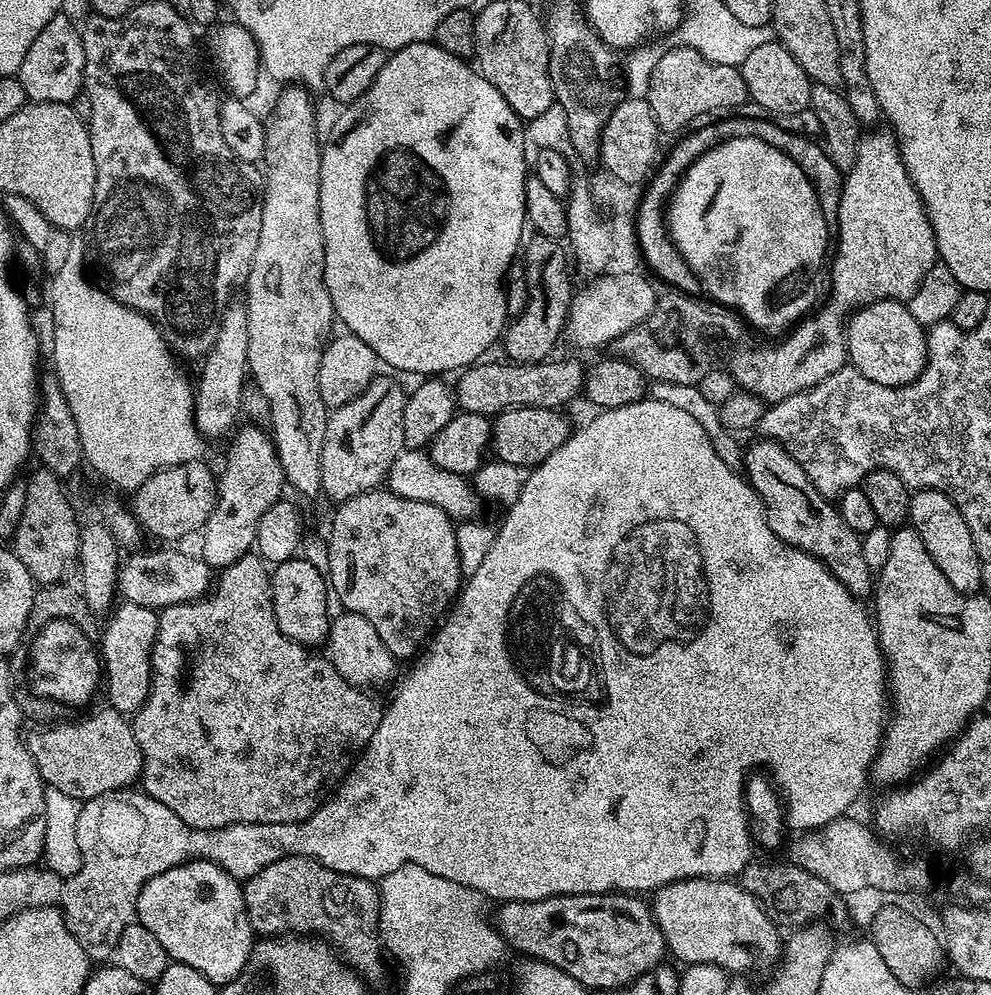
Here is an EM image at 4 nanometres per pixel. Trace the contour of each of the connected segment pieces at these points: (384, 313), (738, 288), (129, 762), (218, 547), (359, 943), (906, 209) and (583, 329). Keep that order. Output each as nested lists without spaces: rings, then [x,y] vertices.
[[[423,40],[423,41],[422,41],[422,42],[414,42],[414,43],[413,43],[413,44],[411,44],[411,45],[410,45],[410,46],[406,46],[406,47],[405,47],[405,48],[398,48],[398,49],[395,49],[395,51],[393,51],[393,52],[392,52],[392,53],[391,53],[391,55],[389,55],[389,56],[388,56],[388,57],[387,57],[387,59],[385,59],[385,62],[384,62],[384,65],[383,65],[383,66],[382,66],[382,70],[378,70],[378,78],[374,78],[374,82],[373,82],[373,83],[372,83],[372,85],[371,85],[371,86],[370,86],[370,90],[366,90],[366,94],[362,94],[362,95],[361,95],[361,96],[359,96],[359,97],[358,97],[358,98],[357,98],[357,99],[356,99],[356,100],[353,100],[353,101],[352,101],[352,103],[351,103],[351,104],[349,104],[349,105],[347,105],[347,107],[345,107],[345,108],[344,108],[344,109],[343,109],[343,111],[344,111],[344,113],[342,113],[342,114],[341,114],[341,116],[340,116],[340,117],[338,117],[338,118],[337,118],[337,120],[336,120],[336,125],[334,125],[334,126],[333,126],[333,128],[332,128],[332,132],[333,132],[333,134],[334,134],[334,135],[336,135],[336,136],[340,136],[340,137],[338,137],[338,138],[337,138],[337,140],[336,140],[336,141],[334,141],[334,142],[333,142],[333,144],[328,144],[328,143],[325,143],[325,144],[324,144],[324,145],[323,145],[323,148],[322,148],[322,151],[321,151],[321,153],[320,153],[320,221],[321,221],[321,222],[322,222],[322,238],[323,238],[323,239],[324,239],[324,281],[325,281],[325,282],[326,282],[326,290],[327,290],[327,291],[328,291],[328,293],[329,293],[329,294],[330,294],[330,302],[331,302],[331,303],[332,303],[332,311],[333,311],[333,313],[335,313],[335,315],[336,315],[336,316],[337,316],[337,317],[338,317],[338,320],[339,320],[339,323],[340,323],[340,320],[341,320],[341,322],[342,322],[342,323],[344,323],[344,324],[345,324],[345,326],[346,326],[346,327],[348,327],[348,328],[345,328],[345,329],[347,329],[347,331],[348,331],[348,332],[349,332],[349,333],[351,333],[351,335],[354,335],[354,336],[357,336],[357,337],[358,337],[358,338],[362,338],[362,342],[366,342],[366,346],[370,346],[370,350],[374,350],[374,354],[375,354],[375,355],[376,355],[376,358],[377,358],[377,361],[379,361],[379,363],[380,363],[380,364],[381,364],[381,365],[384,365],[384,364],[389,364],[389,366],[390,366],[390,367],[392,367],[392,368],[397,368],[397,370],[398,370],[398,371],[400,371],[400,372],[417,372],[417,374],[418,374],[418,375],[420,375],[420,376],[418,376],[418,377],[420,377],[420,378],[432,378],[432,377],[435,377],[435,376],[436,376],[436,375],[437,375],[437,374],[444,374],[444,373],[440,373],[440,372],[452,372],[452,371],[454,371],[454,372],[453,372],[453,373],[455,373],[455,372],[456,372],[456,371],[457,371],[457,370],[463,370],[463,369],[466,369],[466,368],[471,368],[471,367],[472,367],[472,365],[473,365],[473,364],[475,364],[475,363],[477,363],[477,361],[479,361],[479,360],[480,360],[480,359],[481,359],[481,357],[483,357],[483,356],[480,356],[480,355],[482,355],[482,354],[483,354],[483,352],[484,352],[484,351],[486,351],[486,350],[487,350],[487,348],[488,348],[488,347],[490,347],[490,346],[491,346],[491,344],[492,344],[492,343],[494,343],[494,342],[495,342],[495,340],[496,340],[496,343],[497,343],[497,341],[499,341],[499,340],[500,340],[500,339],[501,339],[501,336],[502,336],[502,333],[503,333],[503,332],[504,332],[504,331],[505,331],[505,328],[506,328],[506,321],[507,321],[507,320],[508,320],[508,319],[509,319],[509,314],[508,314],[508,307],[507,307],[507,306],[506,306],[506,298],[505,298],[505,297],[504,297],[504,286],[503,286],[503,283],[502,283],[502,281],[503,281],[503,280],[504,280],[504,279],[505,279],[505,277],[507,277],[507,274],[508,274],[508,269],[509,269],[509,268],[511,268],[511,267],[512,267],[512,265],[513,265],[513,263],[514,263],[514,261],[515,261],[515,260],[516,260],[516,259],[517,259],[517,256],[518,256],[518,249],[519,249],[519,248],[520,248],[520,247],[521,247],[521,244],[522,244],[522,239],[521,239],[521,240],[520,240],[520,235],[522,235],[522,234],[523,234],[523,232],[524,232],[524,228],[525,228],[525,229],[526,229],[526,217],[525,217],[525,214],[524,214],[524,199],[525,199],[525,198],[526,198],[526,182],[527,182],[527,181],[528,181],[528,177],[529,177],[529,175],[530,175],[530,169],[528,169],[528,160],[527,160],[527,158],[526,158],[526,157],[524,157],[524,144],[525,144],[525,145],[526,145],[526,128],[525,128],[525,125],[524,125],[524,124],[523,124],[523,123],[522,123],[522,121],[521,121],[521,119],[520,119],[520,117],[519,117],[519,116],[516,116],[516,115],[515,115],[515,114],[514,114],[514,110],[510,110],[510,106],[509,106],[509,105],[508,105],[508,103],[507,103],[507,102],[506,102],[506,98],[502,98],[502,94],[498,94],[498,90],[497,90],[497,89],[496,89],[496,87],[495,87],[495,86],[494,86],[494,85],[492,85],[492,84],[491,84],[491,82],[490,82],[490,81],[488,81],[488,79],[487,79],[487,78],[486,78],[486,77],[485,77],[485,76],[481,76],[481,75],[480,75],[480,73],[479,73],[479,71],[477,71],[477,69],[476,69],[476,68],[475,68],[475,67],[473,67],[473,65],[472,65],[472,64],[471,64],[471,63],[469,63],[469,64],[470,64],[470,65],[468,65],[468,63],[469,63],[469,61],[468,61],[468,60],[467,60],[467,59],[464,59],[464,58],[461,58],[461,57],[458,57],[458,56],[455,56],[455,55],[454,55],[454,54],[450,54],[450,53],[449,53],[449,52],[447,52],[447,51],[446,51],[446,50],[442,50],[442,46],[438,46],[438,45],[437,45],[437,44],[436,44],[436,43],[435,43],[435,42],[429,42],[429,41],[427,41],[427,40]]]
[[[731,136],[728,140],[722,140],[710,150],[706,150],[684,172],[676,189],[666,204],[666,231],[672,238],[672,245],[682,254],[682,258],[688,263],[688,268],[694,270],[701,289],[709,292],[714,299],[725,309],[735,310],[749,325],[756,328],[765,328],[768,332],[776,332],[779,328],[788,330],[801,318],[809,315],[813,307],[812,299],[816,296],[816,275],[820,272],[820,263],[824,255],[829,255],[830,229],[826,226],[826,218],[822,218],[822,206],[818,202],[818,194],[814,186],[809,182],[808,176],[781,148],[770,146],[770,142],[762,142],[756,136]]]
[[[104,706],[101,712],[80,720],[77,724],[57,722],[51,726],[41,727],[41,732],[27,733],[26,743],[34,762],[38,766],[40,776],[45,785],[54,790],[62,790],[62,794],[70,794],[70,798],[86,802],[90,798],[98,798],[98,794],[118,792],[122,788],[132,788],[141,779],[144,770],[142,750],[134,738],[134,730],[129,717],[117,712],[111,706]]]
[[[244,432],[228,448],[224,469],[219,469],[216,486],[216,505],[204,524],[204,541],[199,555],[213,570],[223,570],[249,555],[256,547],[258,522],[262,514],[285,495],[286,481],[282,462],[276,453],[271,435],[264,432]]]
[[[287,856],[278,862],[270,862],[270,866],[266,866],[266,870],[258,870],[258,874],[254,874],[248,880],[243,881],[242,887],[244,890],[244,905],[246,906],[248,921],[250,922],[253,933],[255,933],[257,937],[279,938],[293,934],[311,934],[313,937],[331,944],[340,959],[343,960],[357,976],[369,978],[368,976],[380,976],[383,974],[385,957],[382,955],[382,941],[380,938],[380,894],[377,885],[373,883],[373,881],[362,878],[361,876],[351,876],[350,874],[335,872],[326,866],[322,866],[322,862],[311,860],[309,856]]]
[[[872,130],[869,134],[861,135],[860,145],[858,146],[858,158],[854,162],[852,171],[844,177],[844,189],[842,190],[842,202],[838,206],[838,235],[840,241],[835,241],[834,256],[836,252],[836,261],[832,264],[832,297],[828,300],[828,305],[821,312],[813,311],[807,318],[801,319],[787,333],[788,336],[781,344],[776,344],[773,348],[744,348],[741,352],[736,352],[732,356],[732,364],[730,363],[730,371],[732,377],[736,380],[737,389],[756,395],[758,399],[768,404],[777,404],[779,400],[790,398],[794,394],[798,394],[802,390],[806,390],[810,386],[818,386],[818,382],[822,382],[826,378],[830,378],[830,374],[834,374],[839,368],[845,367],[849,363],[848,358],[848,341],[846,339],[846,321],[851,317],[852,313],[864,308],[867,304],[873,304],[879,300],[899,300],[907,302],[914,298],[914,294],[918,290],[918,286],[922,282],[922,278],[926,278],[926,274],[930,274],[930,270],[938,263],[938,253],[936,251],[936,239],[934,238],[934,230],[932,223],[928,217],[928,212],[924,209],[922,198],[918,194],[918,190],[914,186],[914,182],[908,177],[906,166],[902,162],[902,154],[900,146],[896,143],[896,137],[891,131],[876,132],[880,130]]]
[[[624,271],[614,273],[611,276],[597,276],[588,282],[584,289],[577,291],[572,298],[572,305],[568,311],[568,323],[566,325],[567,339],[572,339],[580,348],[600,348],[603,344],[611,345],[619,336],[626,334],[632,327],[638,326],[655,310],[658,297],[658,289],[647,275],[639,276],[639,271]]]

